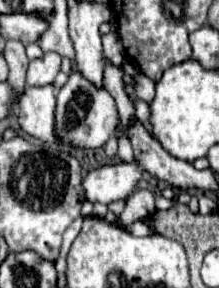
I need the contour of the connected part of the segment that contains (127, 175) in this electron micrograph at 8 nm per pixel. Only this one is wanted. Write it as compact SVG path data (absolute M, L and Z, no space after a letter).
M137 159L131 163L115 163L89 171L83 179L83 189L87 201L95 203L111 203L119 199L127 199L143 177L143 169Z

